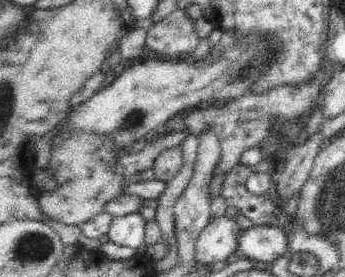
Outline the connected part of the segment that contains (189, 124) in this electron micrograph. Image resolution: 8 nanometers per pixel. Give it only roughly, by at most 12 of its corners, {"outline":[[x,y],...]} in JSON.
{"outline":[[323,67],[306,84],[245,93],[222,108],[200,106],[167,126],[199,137],[213,130],[221,160],[238,165],[281,123],[309,114]]}

